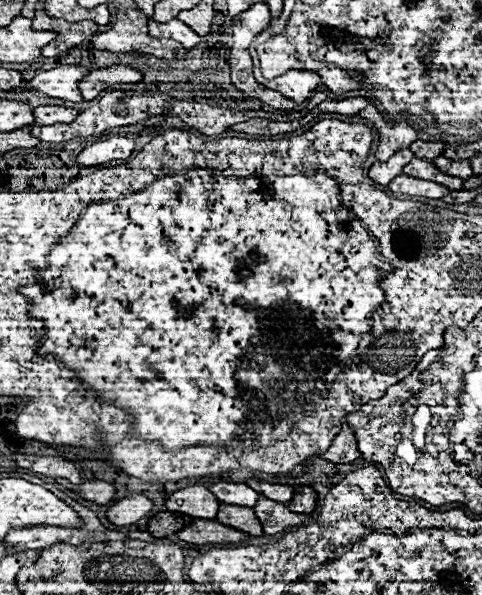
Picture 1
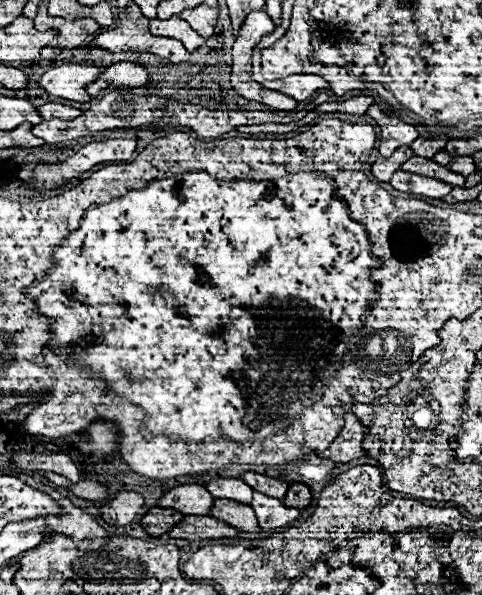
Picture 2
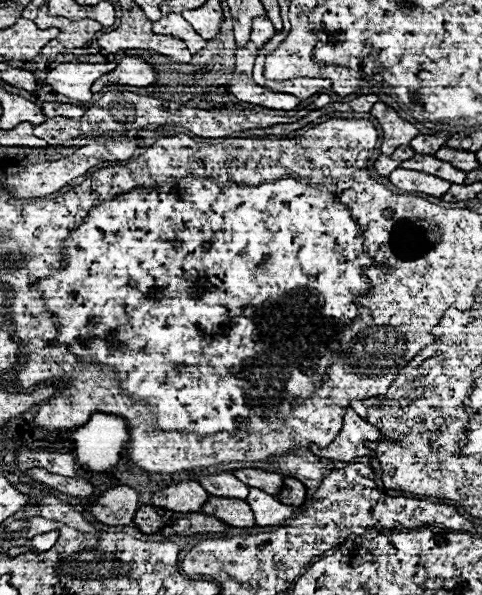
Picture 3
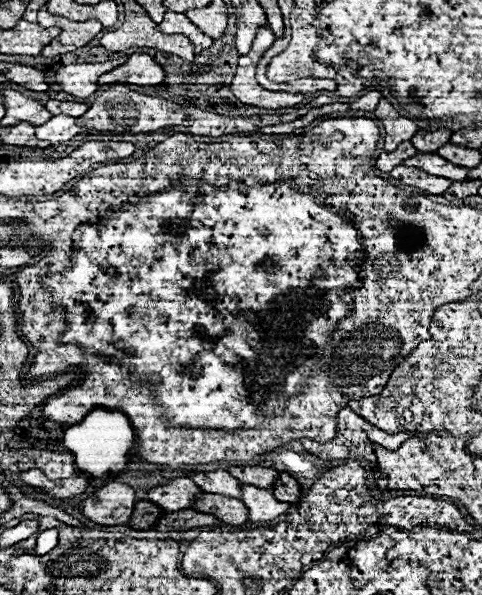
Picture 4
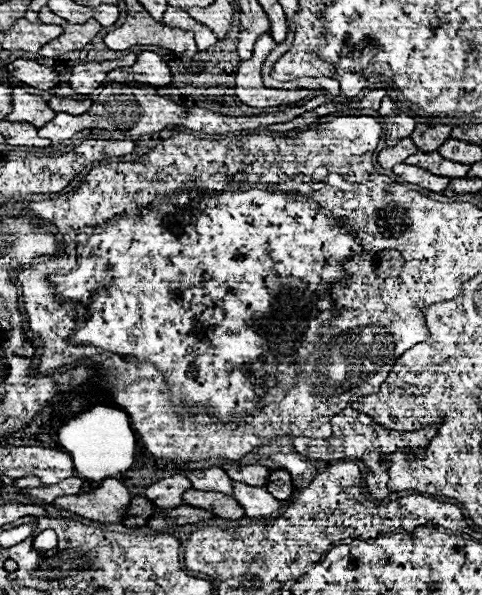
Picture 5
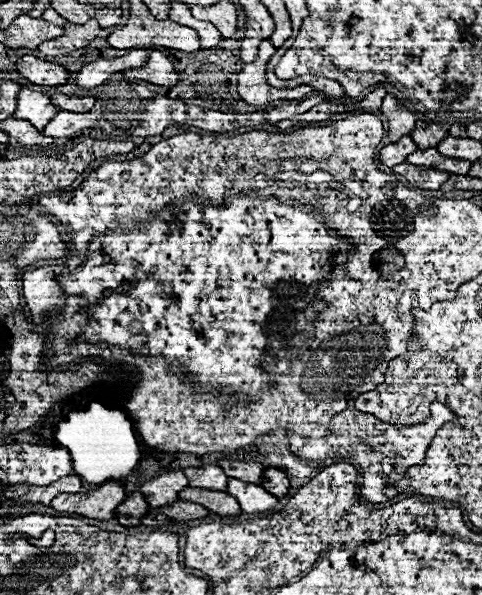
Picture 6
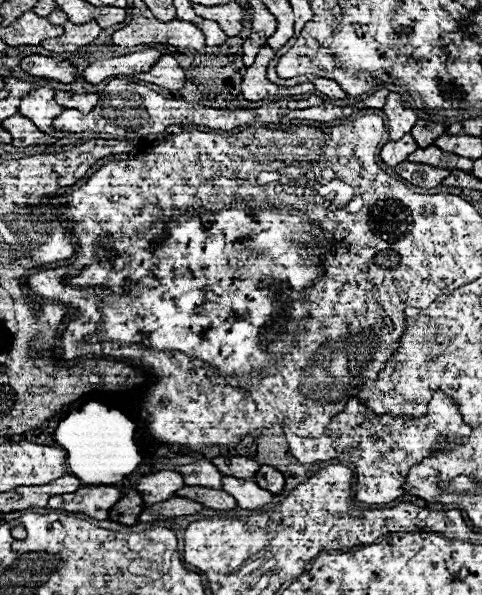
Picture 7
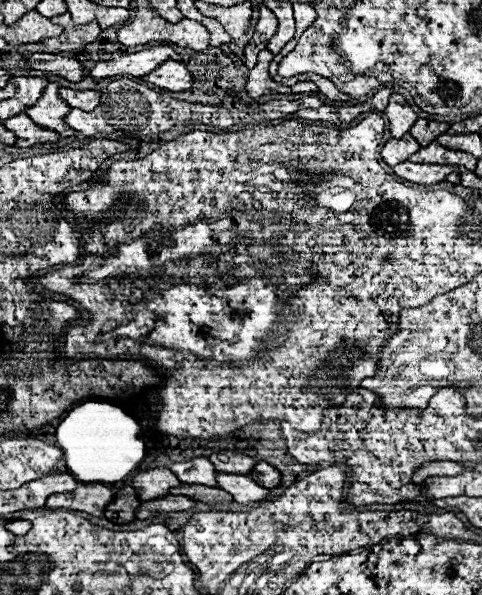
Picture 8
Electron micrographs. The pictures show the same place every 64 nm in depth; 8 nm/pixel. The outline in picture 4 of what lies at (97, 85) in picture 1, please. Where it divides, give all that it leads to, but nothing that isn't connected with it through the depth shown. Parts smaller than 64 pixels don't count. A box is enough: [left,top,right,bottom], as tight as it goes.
[98,54,166,86]

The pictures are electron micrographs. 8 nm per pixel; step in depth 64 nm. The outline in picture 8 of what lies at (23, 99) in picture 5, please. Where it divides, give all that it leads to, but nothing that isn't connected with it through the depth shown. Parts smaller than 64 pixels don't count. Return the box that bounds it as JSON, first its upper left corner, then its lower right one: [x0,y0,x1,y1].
[26,82,80,138]

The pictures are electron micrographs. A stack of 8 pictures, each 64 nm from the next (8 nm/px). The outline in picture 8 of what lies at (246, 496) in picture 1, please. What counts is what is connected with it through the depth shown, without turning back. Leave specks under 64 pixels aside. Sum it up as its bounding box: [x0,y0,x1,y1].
[170,458,216,486]

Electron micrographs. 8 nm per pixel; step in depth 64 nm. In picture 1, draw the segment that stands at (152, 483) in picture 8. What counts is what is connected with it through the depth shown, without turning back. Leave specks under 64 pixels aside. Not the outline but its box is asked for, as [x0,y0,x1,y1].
[166,486,218,518]

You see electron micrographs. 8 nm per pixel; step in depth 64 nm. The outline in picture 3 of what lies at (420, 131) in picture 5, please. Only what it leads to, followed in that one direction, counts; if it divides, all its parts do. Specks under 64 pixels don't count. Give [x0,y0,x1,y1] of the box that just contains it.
[410,132,450,154]

